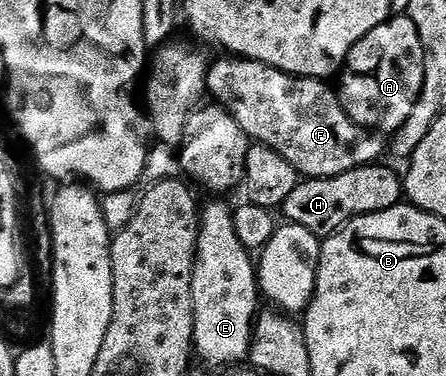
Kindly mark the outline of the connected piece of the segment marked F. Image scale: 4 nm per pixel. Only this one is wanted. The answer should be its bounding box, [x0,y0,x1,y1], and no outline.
[207,58,387,180]

